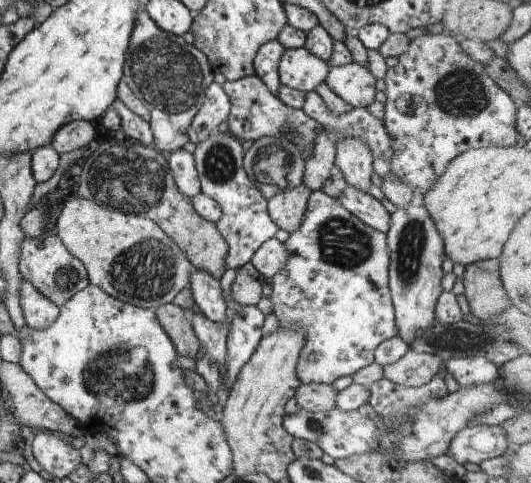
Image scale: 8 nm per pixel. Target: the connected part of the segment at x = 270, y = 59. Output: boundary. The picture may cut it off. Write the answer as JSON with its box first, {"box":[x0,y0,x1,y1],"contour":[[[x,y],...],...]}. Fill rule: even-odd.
{"box":[253,40,285,96],"contour":[[[277,40],[270,41],[258,51],[253,62],[255,76],[260,77],[270,93],[275,96],[282,87],[279,79],[279,63],[284,53],[285,48]]]}

